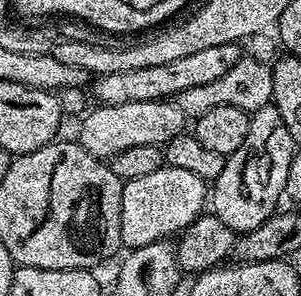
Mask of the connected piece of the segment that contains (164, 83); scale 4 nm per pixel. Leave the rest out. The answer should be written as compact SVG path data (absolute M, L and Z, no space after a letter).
M223 42L223 46L210 46L198 50L195 54L183 58L174 58L160 66L142 66L140 70L123 70L115 74L103 74L91 84L91 96L101 106L123 106L127 102L155 102L168 100L183 94L183 90L192 90L195 86L207 86L215 82L243 55L240 43Z

